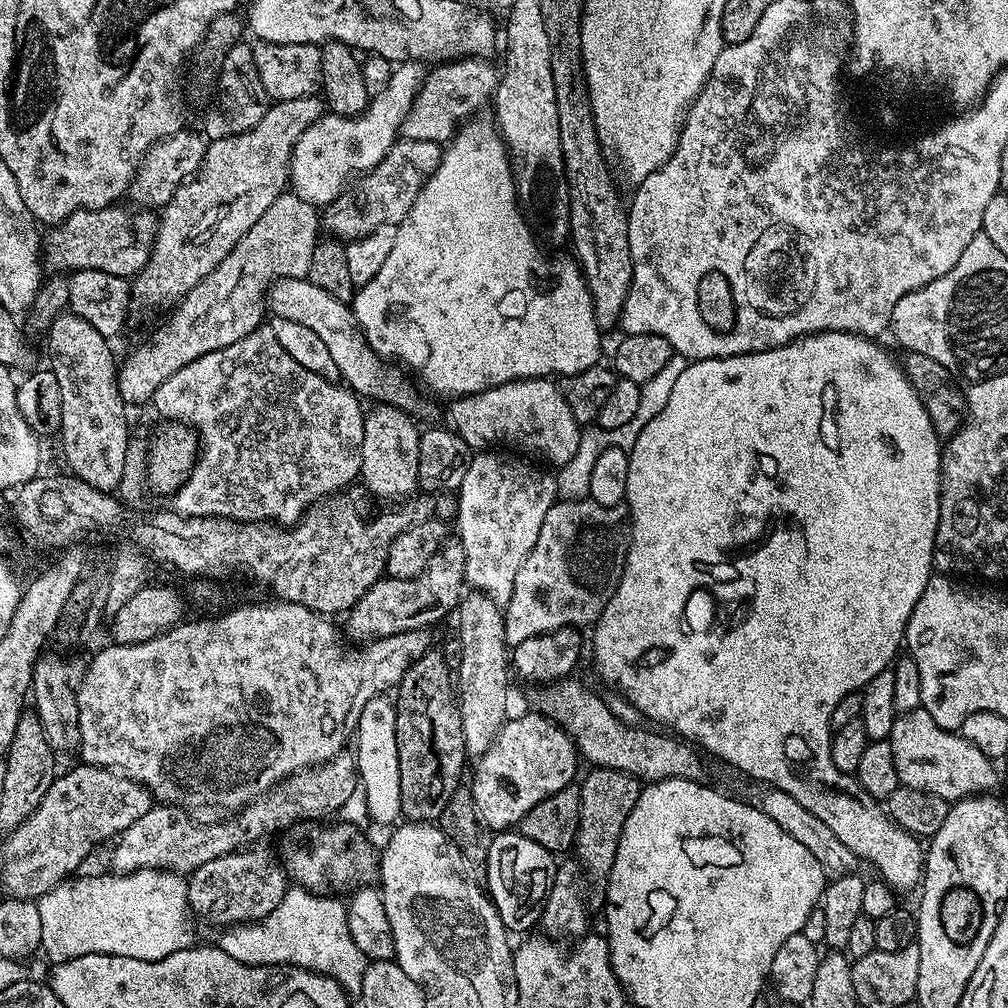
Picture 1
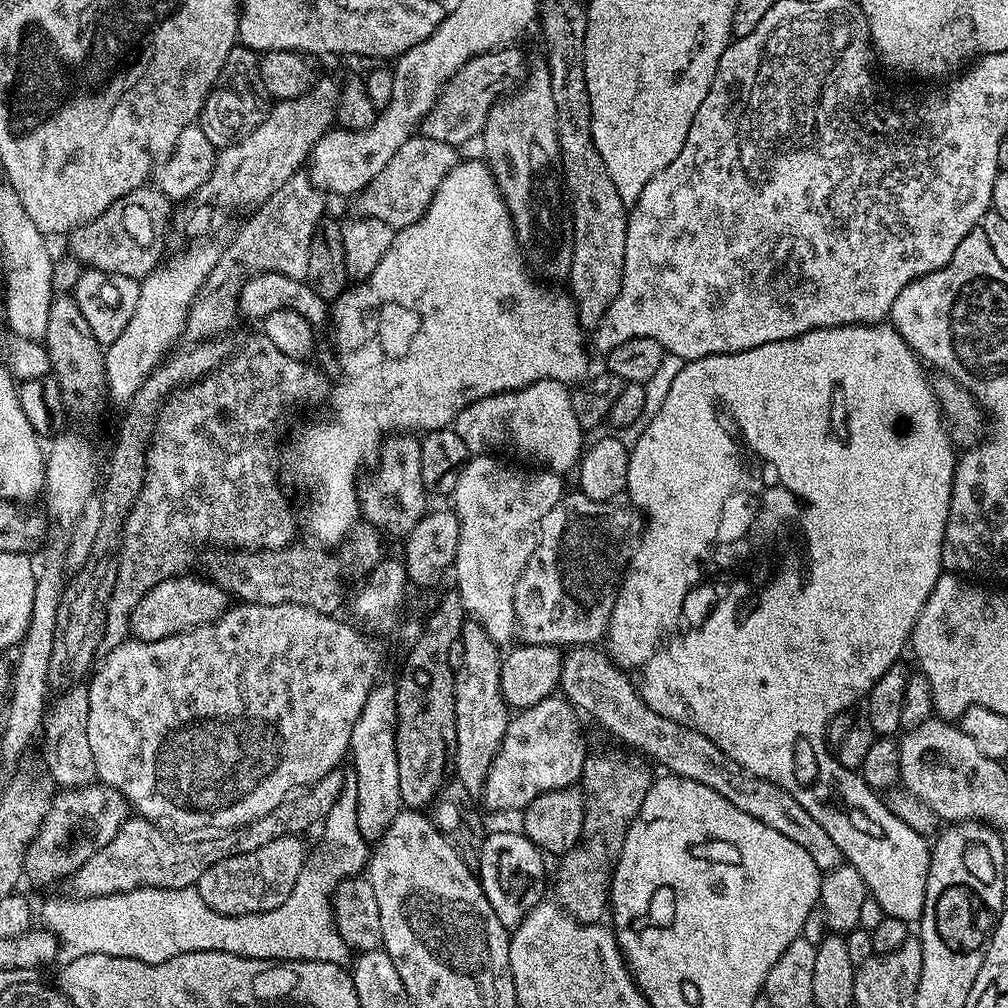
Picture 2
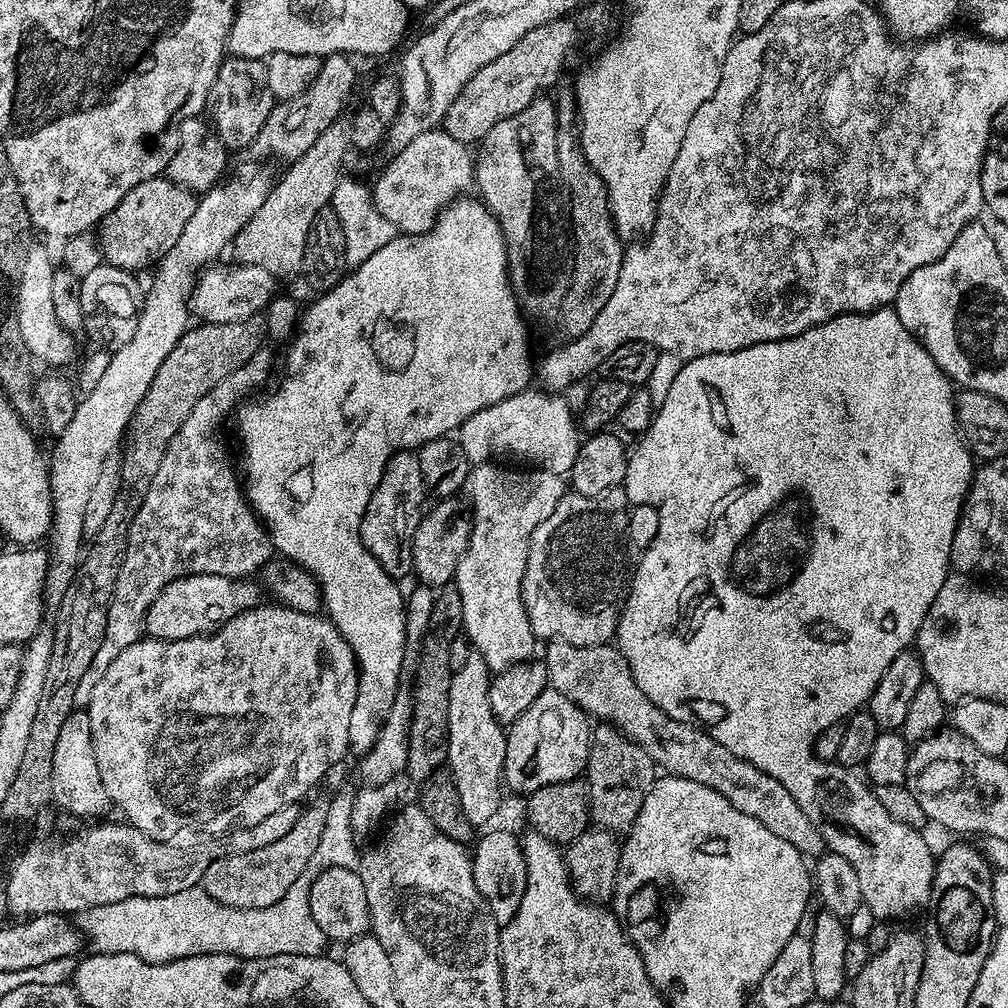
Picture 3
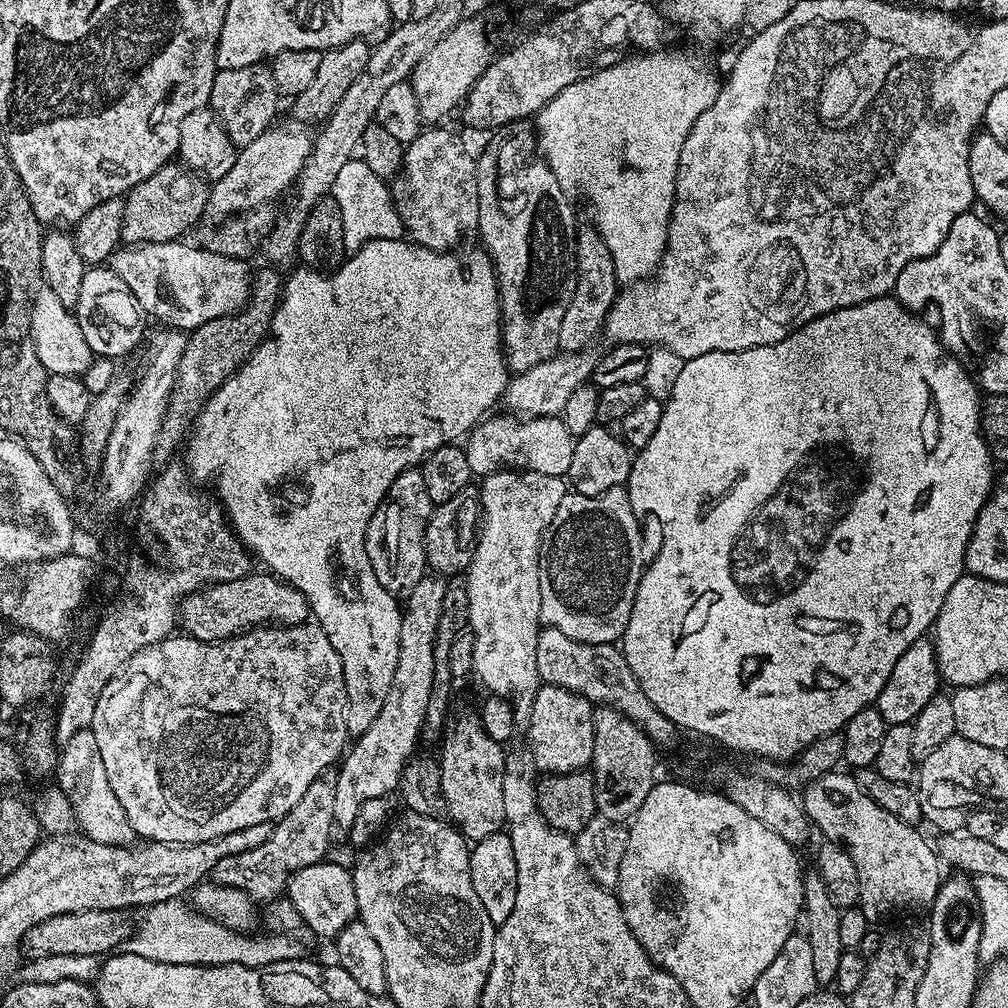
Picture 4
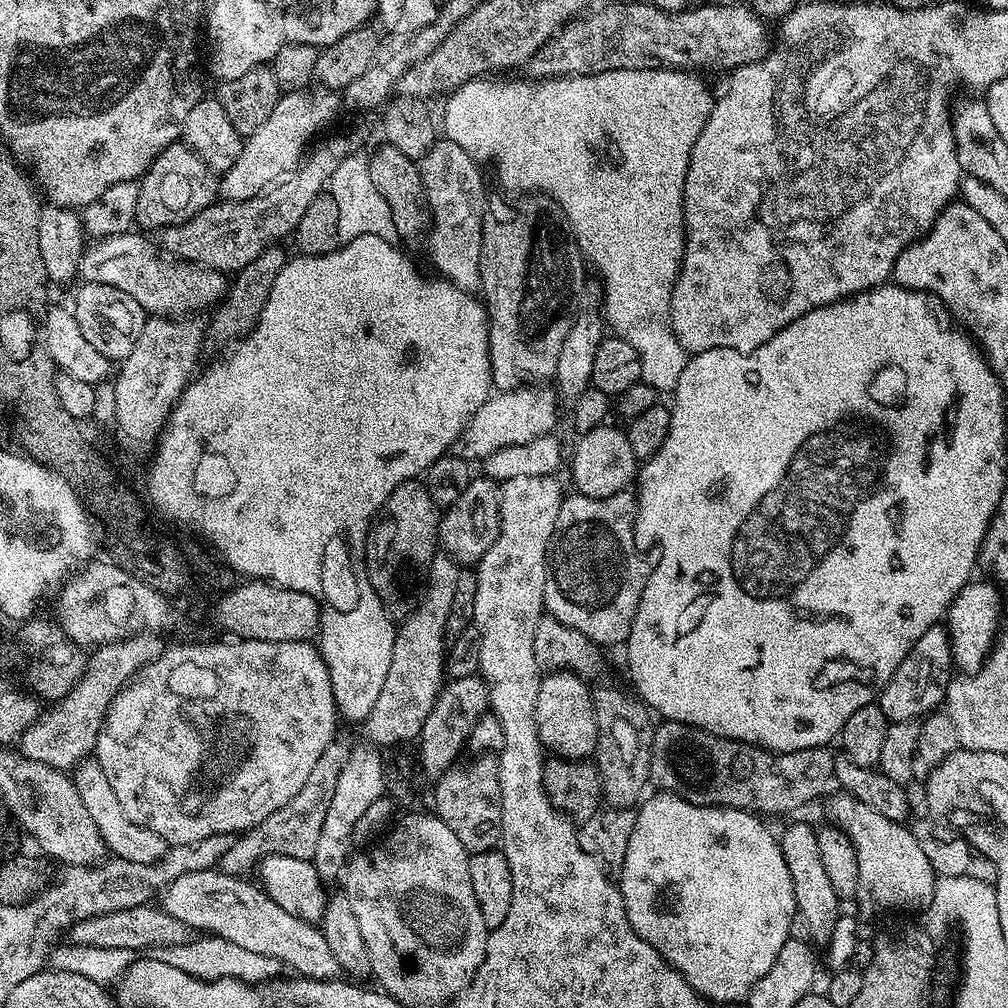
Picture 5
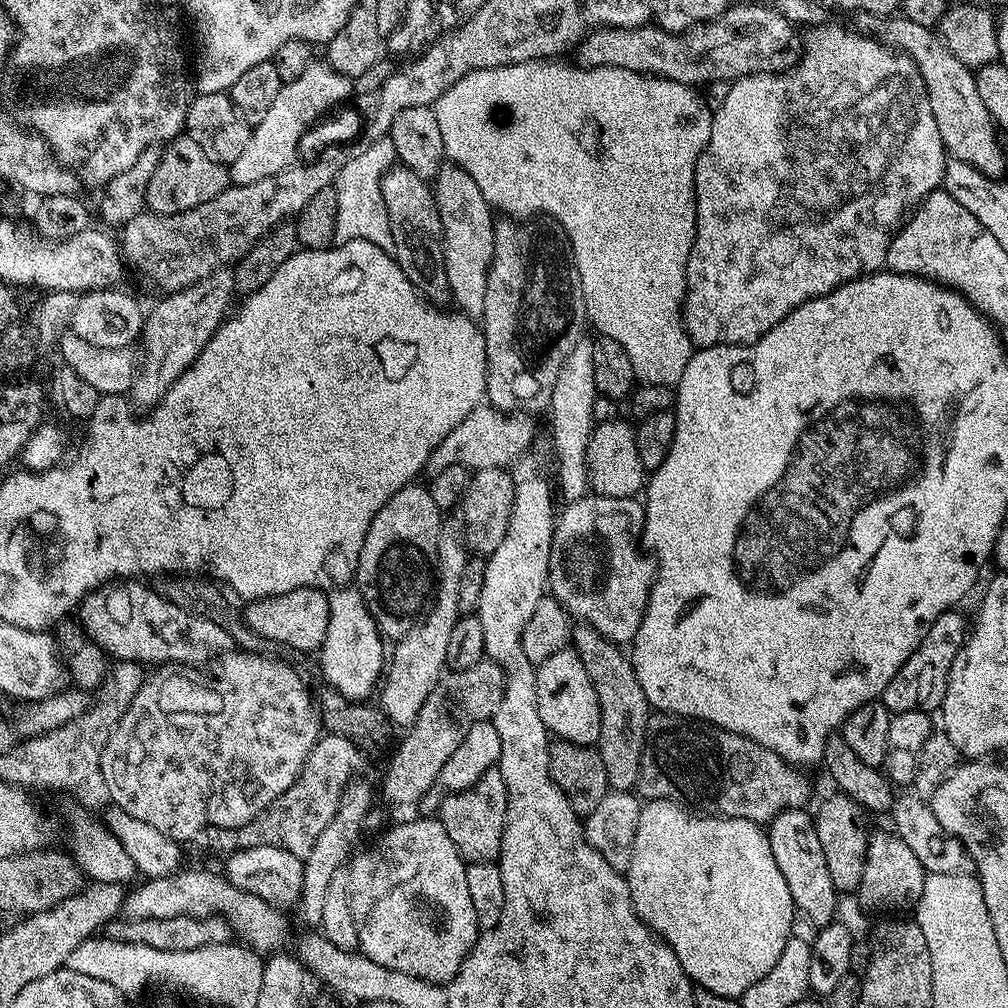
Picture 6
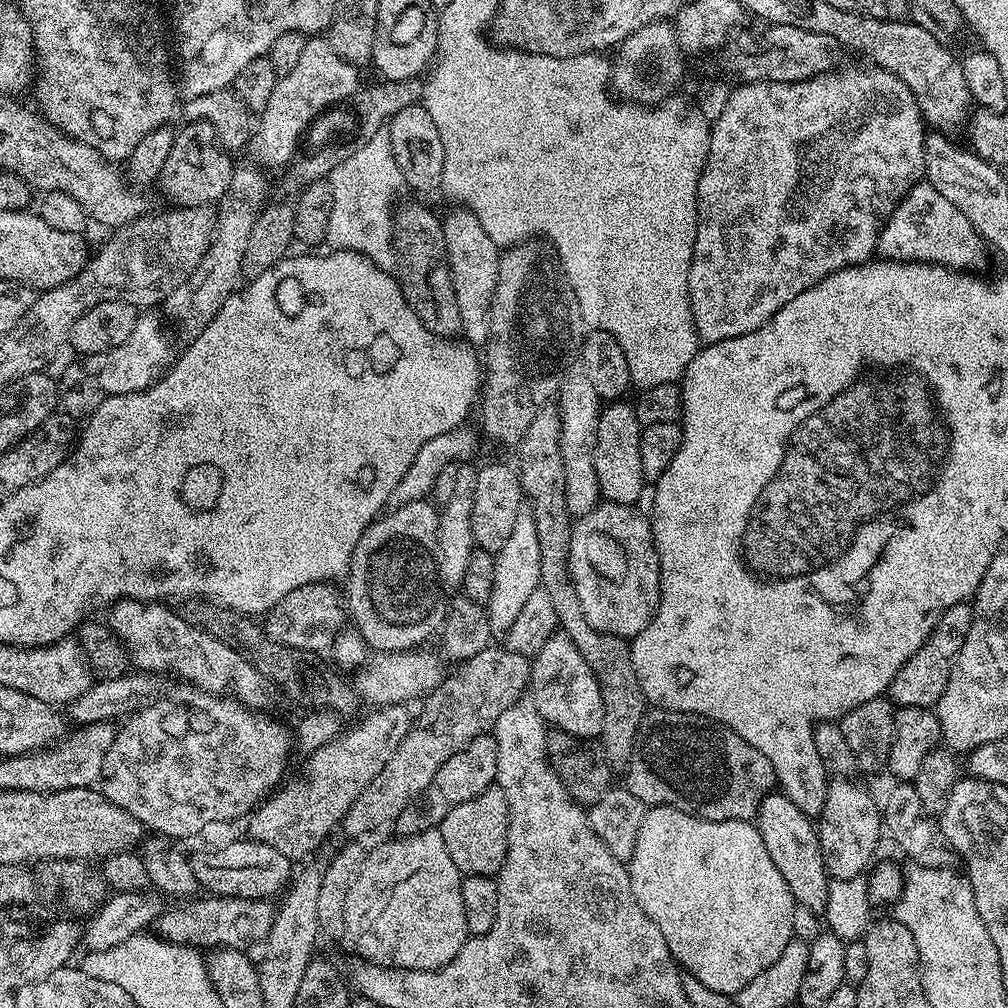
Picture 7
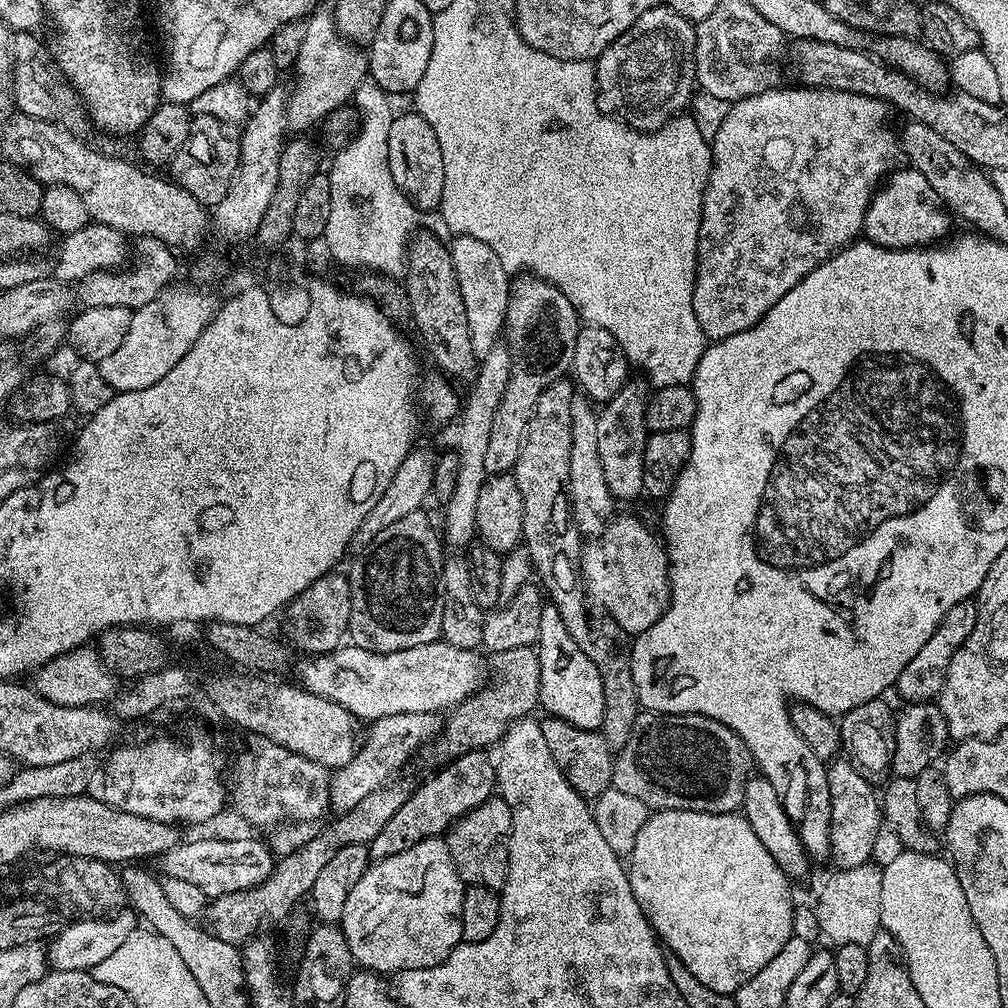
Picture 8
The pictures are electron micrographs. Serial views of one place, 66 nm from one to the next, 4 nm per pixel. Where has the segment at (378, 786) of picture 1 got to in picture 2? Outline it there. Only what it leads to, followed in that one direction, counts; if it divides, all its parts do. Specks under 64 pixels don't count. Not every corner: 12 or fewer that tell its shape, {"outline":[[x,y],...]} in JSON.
{"outline":[[377,682],[354,722],[358,830],[382,839],[401,812],[396,685]]}

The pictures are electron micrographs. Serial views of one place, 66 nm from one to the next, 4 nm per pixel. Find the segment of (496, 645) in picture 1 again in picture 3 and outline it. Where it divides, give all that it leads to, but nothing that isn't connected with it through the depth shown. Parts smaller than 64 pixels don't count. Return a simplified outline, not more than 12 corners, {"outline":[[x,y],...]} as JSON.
{"outline":[[470,654],[452,674],[448,758],[473,826],[500,808],[508,733],[489,672]]}

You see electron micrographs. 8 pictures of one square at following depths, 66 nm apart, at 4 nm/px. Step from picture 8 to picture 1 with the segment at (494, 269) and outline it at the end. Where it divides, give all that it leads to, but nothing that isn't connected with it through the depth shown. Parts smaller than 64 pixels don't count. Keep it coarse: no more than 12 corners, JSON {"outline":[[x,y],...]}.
{"outline":[[397,139],[322,212],[347,242],[399,224],[441,145]]}

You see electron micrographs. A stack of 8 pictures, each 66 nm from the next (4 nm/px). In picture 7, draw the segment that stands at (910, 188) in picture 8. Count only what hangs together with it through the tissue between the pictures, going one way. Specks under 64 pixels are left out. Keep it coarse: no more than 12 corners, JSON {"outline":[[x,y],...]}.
{"outline":[[934,186],[885,219],[876,256],[979,273],[990,249]]}

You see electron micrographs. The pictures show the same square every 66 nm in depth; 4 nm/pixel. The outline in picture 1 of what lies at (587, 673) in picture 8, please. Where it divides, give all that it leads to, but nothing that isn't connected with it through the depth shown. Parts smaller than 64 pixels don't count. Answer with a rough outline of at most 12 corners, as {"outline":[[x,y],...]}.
{"outline":[[535,710],[505,720],[470,781],[515,829],[577,779],[576,743]]}

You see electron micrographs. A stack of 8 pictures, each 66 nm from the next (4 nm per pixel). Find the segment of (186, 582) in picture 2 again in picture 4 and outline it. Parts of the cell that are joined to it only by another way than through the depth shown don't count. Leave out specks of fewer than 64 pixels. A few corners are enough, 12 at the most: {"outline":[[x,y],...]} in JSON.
{"outline":[[264,570],[188,593],[179,627],[211,644],[303,624],[304,593]]}

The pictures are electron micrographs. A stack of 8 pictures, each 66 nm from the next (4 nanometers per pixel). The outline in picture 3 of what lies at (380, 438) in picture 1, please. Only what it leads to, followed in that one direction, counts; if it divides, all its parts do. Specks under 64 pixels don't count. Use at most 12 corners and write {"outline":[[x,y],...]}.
{"outline":[[395,452],[360,541],[394,578],[413,575],[426,511],[419,455]]}

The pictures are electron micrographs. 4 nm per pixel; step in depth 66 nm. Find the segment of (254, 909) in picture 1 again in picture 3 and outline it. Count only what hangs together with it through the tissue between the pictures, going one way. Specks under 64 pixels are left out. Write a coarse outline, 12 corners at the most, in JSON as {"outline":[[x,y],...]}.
{"outline":[[327,803],[305,807],[278,842],[210,862],[206,894],[274,906],[308,872]]}

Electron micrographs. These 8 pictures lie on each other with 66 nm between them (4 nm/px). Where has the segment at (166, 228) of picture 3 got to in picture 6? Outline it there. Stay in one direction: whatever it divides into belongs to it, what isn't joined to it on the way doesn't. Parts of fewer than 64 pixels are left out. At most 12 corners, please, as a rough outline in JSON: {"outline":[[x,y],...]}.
{"outline":[[195,135],[163,145],[147,211],[182,214],[229,187]]}

